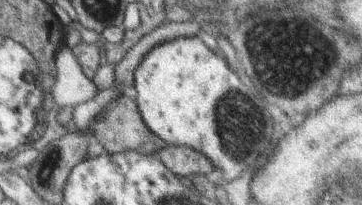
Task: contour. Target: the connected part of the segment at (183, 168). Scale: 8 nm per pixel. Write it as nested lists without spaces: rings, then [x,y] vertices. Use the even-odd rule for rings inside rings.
[[[168,144],[155,155],[176,176],[210,173],[214,169],[212,161],[192,147]]]

